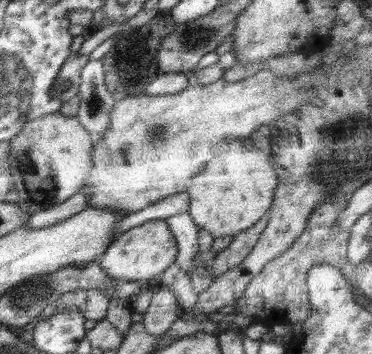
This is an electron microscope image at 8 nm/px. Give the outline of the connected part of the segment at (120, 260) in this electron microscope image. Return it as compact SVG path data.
M152 220L137 225L119 235L102 254L98 264L110 277L117 280L139 281L146 284L175 263L177 241L172 235L166 220Z

